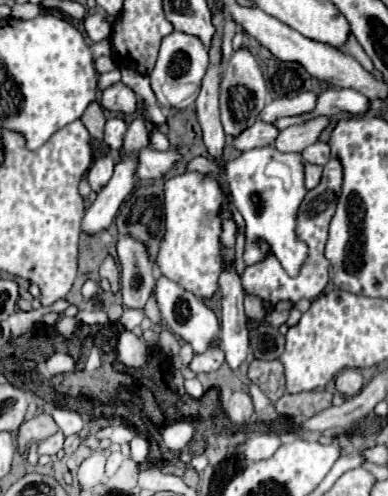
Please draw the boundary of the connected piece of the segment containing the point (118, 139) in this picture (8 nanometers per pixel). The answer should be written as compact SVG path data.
M109 119L107 125L105 125L105 137L103 137L103 143L111 149L121 149L123 145L123 135L127 131L127 123L123 119Z

